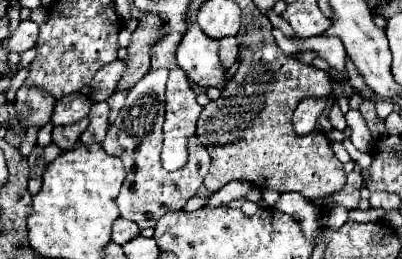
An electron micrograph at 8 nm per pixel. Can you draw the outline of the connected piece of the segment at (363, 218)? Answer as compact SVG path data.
M368 208L366 212L356 210L356 212L352 212L350 216L352 216L354 220L358 220L358 222L378 222L378 220L382 220L382 218L386 216L386 212L380 210L380 208Z

